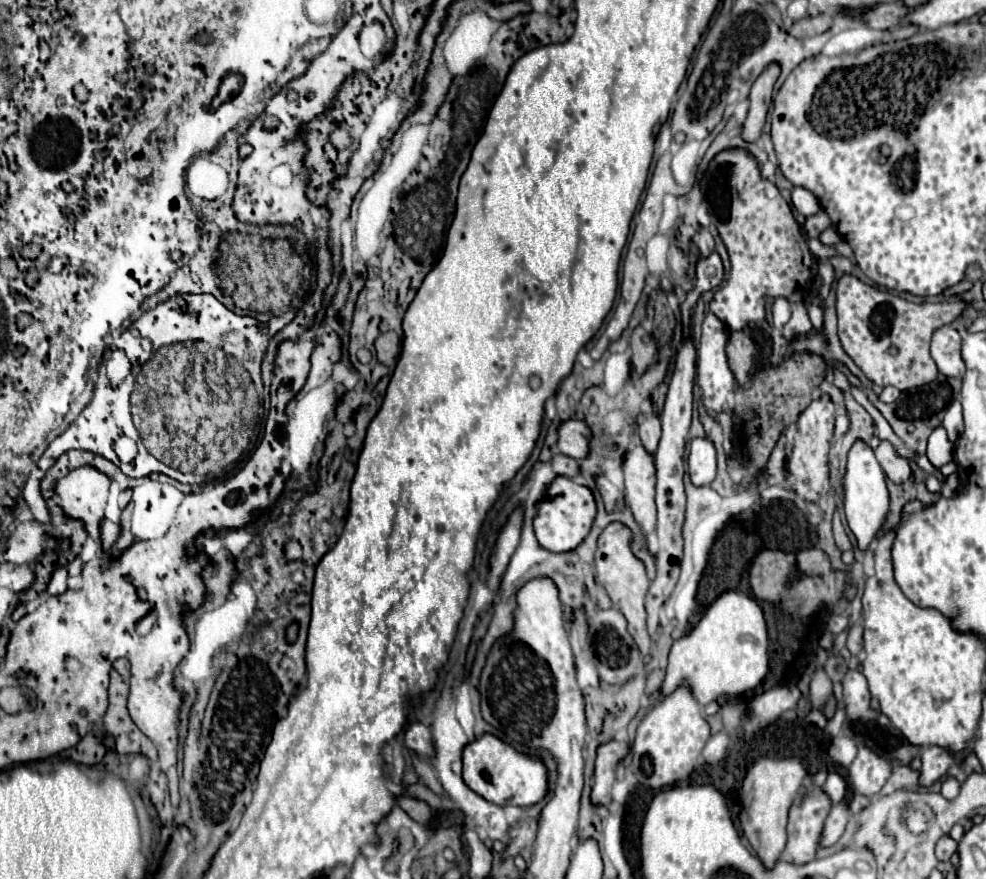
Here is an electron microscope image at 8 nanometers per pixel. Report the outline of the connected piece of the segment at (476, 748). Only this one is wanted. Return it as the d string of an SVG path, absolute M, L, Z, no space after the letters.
M483 735L463 749L463 781L483 799L495 805L529 807L539 803L547 793L547 769L541 761L517 753L511 745L493 735Z

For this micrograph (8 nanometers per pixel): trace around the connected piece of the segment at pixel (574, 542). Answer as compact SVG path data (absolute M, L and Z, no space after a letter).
M557 475L549 483L543 497L535 503L535 509L537 509L537 513L533 517L533 527L535 527L537 541L541 547L555 551L555 553L575 549L587 537L587 533L593 525L595 513L597 513L593 493L587 487L583 487L563 475Z

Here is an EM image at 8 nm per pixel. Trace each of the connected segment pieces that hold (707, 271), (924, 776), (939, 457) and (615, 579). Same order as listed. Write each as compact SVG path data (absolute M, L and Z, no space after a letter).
M713 251L707 257L699 257L697 265L695 265L695 289L699 289L701 293L705 291L713 291L715 287L721 285L723 281L723 261L719 257L717 251Z
M931 745L923 749L923 767L921 767L921 785L931 785L939 777L943 777L949 769L949 765L955 763L955 755L943 747Z
M942 426L936 427L928 439L927 458L935 467L941 468L953 460L954 452L954 444L948 440L946 430Z
M619 521L609 523L603 529L603 533L599 535L599 541L597 541L595 575L597 575L597 581L605 587L613 605L619 607L621 613L625 615L627 629L635 637L635 643L639 645L641 653L647 655L651 651L651 639L647 635L647 625L645 625L645 619L647 619L645 595L647 595L647 589L649 589L649 579L647 579L645 563L641 559L637 559L631 551L631 541L633 541L633 533L631 533L629 527L625 527Z

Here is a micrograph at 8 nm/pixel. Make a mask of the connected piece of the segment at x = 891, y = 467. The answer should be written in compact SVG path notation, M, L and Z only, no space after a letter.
M881 441L879 447L875 449L875 455L877 455L877 461L881 463L885 475L893 481L893 483L903 483L909 479L911 475L911 467L907 463L907 459L899 457L895 453L895 447L889 443L889 441Z

